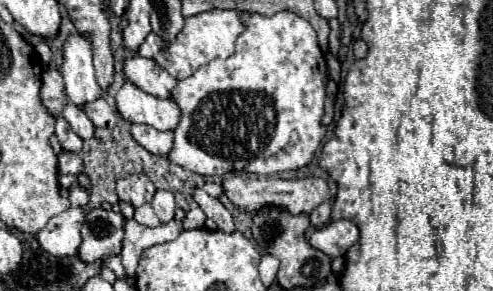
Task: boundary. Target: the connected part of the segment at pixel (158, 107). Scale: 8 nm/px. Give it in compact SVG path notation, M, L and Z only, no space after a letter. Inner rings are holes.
M125 82L123 88L115 96L117 110L127 122L149 124L157 130L175 130L179 124L181 110L177 102L171 98L157 98L151 96L131 82Z

